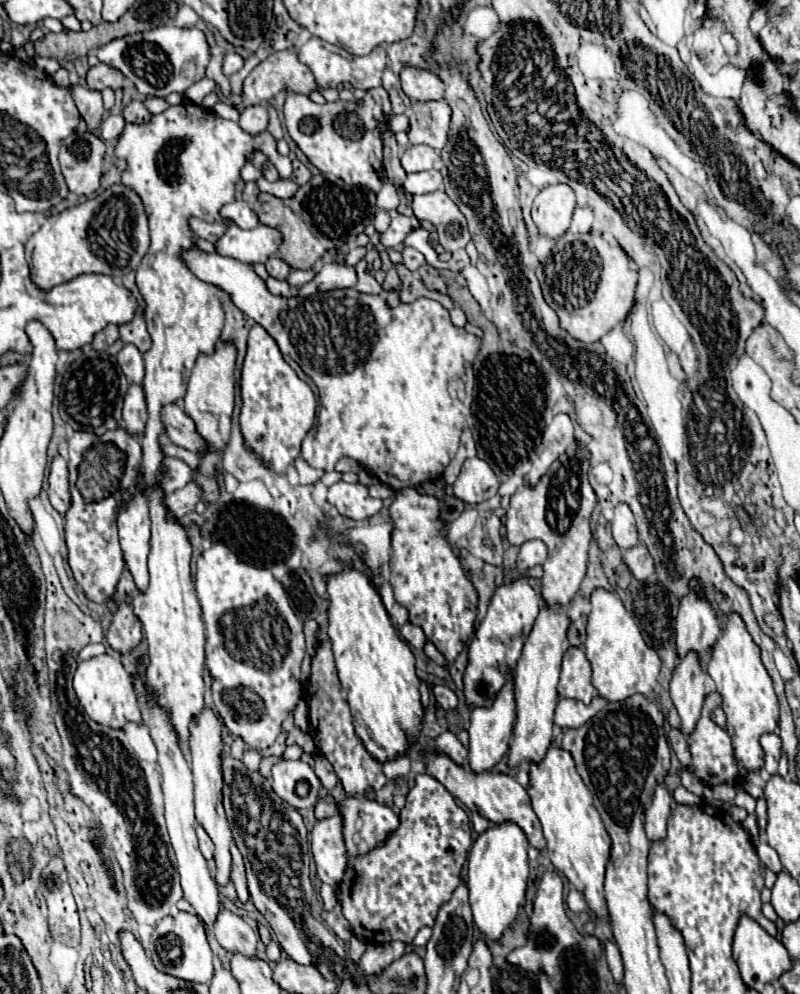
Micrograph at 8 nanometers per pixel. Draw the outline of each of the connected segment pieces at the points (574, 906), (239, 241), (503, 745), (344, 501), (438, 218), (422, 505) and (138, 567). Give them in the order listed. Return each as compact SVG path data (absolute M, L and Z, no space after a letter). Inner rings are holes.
M571 889L569 895L567 895L567 907L573 911L573 913L579 913L579 911L585 911L587 905L583 901L583 895L577 891L577 889Z
M229 225L225 235L215 243L219 255L233 257L241 263L265 263L271 253L281 245L281 233L267 225L259 225L255 229L243 231L237 225Z
M509 679L489 709L471 711L471 727L469 727L469 767L471 771L475 773L493 771L493 767L505 757L509 749L509 741L511 741L513 721L515 721L515 701L513 701L513 681Z
M337 481L329 487L327 501L345 517L349 519L367 519L381 511L383 501L373 499L369 489L361 483L345 483Z
M445 191L415 195L413 213L417 219L427 219L437 227L441 247L451 251L453 255L449 263L441 263L439 259L427 259L429 265L451 271L461 271L463 267L469 265L469 255L465 253L465 245L471 241L467 221Z
M401 489L395 493L395 501L389 507L391 521L395 525L393 531L393 557L391 557L391 583L395 585L395 601L401 603L409 611L409 621L413 625L419 625L425 631L425 637L435 643L439 653L453 663L455 657L463 651L465 641L473 633L473 623L477 615L477 593L469 581L469 577L463 571L461 559L455 555L455 551L449 547L449 543L443 537L437 537L437 529L443 527L439 521L439 509L441 503L435 497L421 495L417 489Z
M137 485L133 501L123 507L117 525L119 525L119 541L125 555L125 563L133 575L139 593L145 593L145 589L149 587L147 555L149 555L151 521L149 521L147 499L143 497L141 485Z

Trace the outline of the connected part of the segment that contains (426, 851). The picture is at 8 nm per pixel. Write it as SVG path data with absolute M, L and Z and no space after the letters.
M427 773L415 775L415 785L407 793L405 807L399 813L399 827L389 833L383 845L371 849L365 855L349 857L347 871L339 885L339 901L343 917L349 921L355 937L365 943L411 943L421 927L433 927L439 907L449 901L453 889L461 883L463 865L471 847L471 829L467 813L455 803L453 795Z

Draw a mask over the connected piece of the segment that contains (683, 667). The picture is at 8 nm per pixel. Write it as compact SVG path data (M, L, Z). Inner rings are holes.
M689 653L681 659L671 679L671 699L681 717L681 731L689 737L701 717L701 705L707 695L707 673L701 669L697 655Z

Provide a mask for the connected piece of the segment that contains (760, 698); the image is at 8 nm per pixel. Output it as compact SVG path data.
M729 615L723 635L717 639L709 663L707 673L715 683L715 691L721 695L721 709L727 717L727 733L733 741L733 753L737 757L737 765L741 769L759 771L765 763L765 753L759 743L761 735L775 733L779 725L779 701L773 691L771 677L761 663L759 647L753 643L739 615Z

